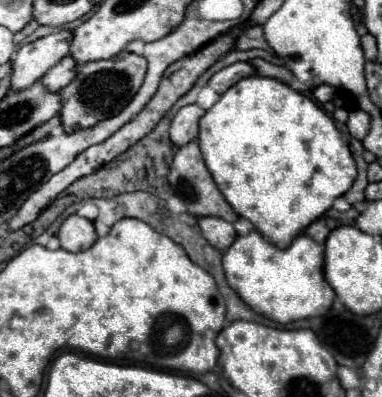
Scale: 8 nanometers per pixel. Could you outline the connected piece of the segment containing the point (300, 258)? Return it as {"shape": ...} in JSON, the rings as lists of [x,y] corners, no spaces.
{"shape":[[[259,232],[237,236],[235,242],[223,254],[223,270],[227,284],[241,296],[241,300],[255,310],[271,318],[273,322],[287,324],[311,316],[323,316],[335,298],[323,276],[323,246],[309,236],[297,236],[289,248],[279,248]]]}

